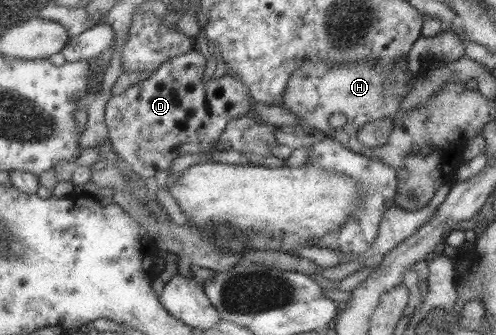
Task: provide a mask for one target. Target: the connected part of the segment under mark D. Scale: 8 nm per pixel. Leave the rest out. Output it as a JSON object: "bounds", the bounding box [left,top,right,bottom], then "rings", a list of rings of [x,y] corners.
{"bounds":[104,49,254,179],"rings":[[[190,49],[185,54],[170,58],[161,64],[146,80],[131,85],[121,94],[111,96],[105,102],[104,126],[108,131],[107,138],[111,141],[111,148],[120,160],[124,160],[130,169],[143,179],[155,176],[157,170],[165,171],[178,156],[208,150],[219,140],[227,120],[251,114],[254,102],[248,94],[247,87],[233,73],[229,73],[229,69],[218,80],[214,80],[212,74],[207,82],[203,82],[201,77],[205,68],[203,55]]]}

